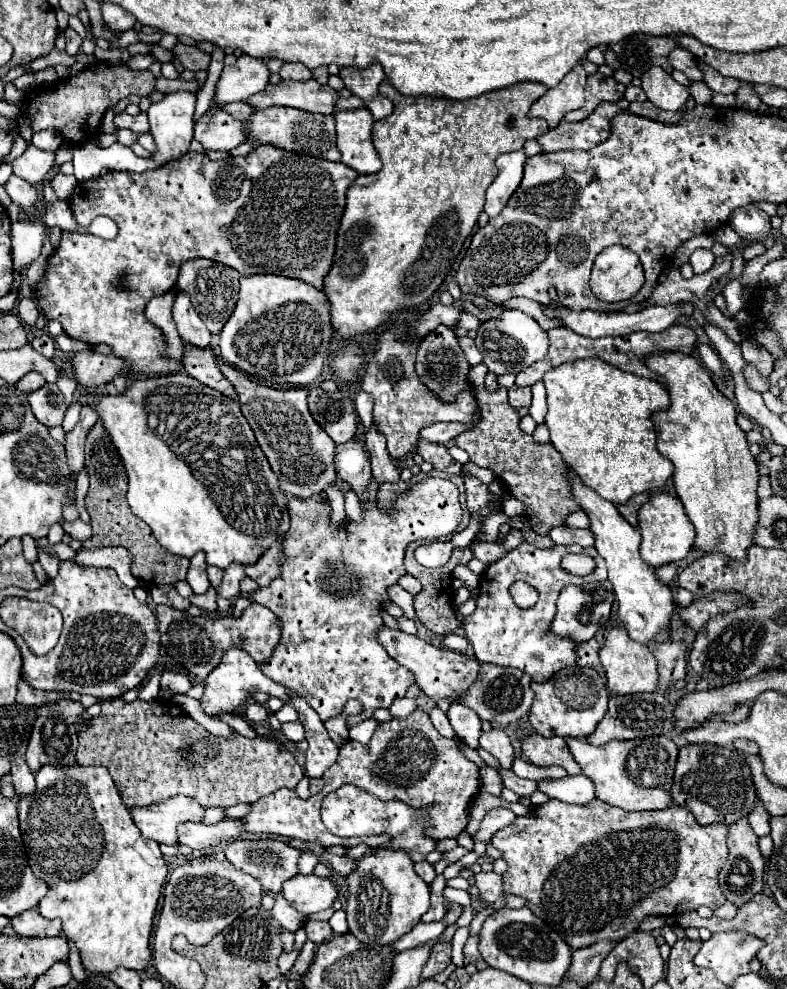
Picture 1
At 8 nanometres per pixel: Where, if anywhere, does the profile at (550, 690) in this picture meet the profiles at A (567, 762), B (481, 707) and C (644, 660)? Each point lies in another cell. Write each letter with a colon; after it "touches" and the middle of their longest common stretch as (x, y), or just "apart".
A: touches (548, 737)
B: touches (533, 699)
C: touches (606, 685)

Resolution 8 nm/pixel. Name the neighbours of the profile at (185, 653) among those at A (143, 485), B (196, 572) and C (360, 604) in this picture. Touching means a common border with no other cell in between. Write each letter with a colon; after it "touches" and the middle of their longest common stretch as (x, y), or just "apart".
A: apart
B: apart
C: touches (267, 608)

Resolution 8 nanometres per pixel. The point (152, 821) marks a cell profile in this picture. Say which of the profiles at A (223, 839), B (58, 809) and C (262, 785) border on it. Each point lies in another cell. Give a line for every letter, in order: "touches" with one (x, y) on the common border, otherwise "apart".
A: touches (179, 824)
B: touches (139, 829)
C: touches (168, 798)

